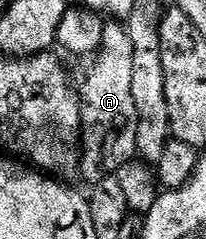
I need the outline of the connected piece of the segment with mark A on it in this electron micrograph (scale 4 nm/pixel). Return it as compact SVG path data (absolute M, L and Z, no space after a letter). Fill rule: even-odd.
M112 19L103 26L101 45L95 54L92 70L82 85L80 114L80 172L88 183L116 175L124 163L137 156L140 117L133 96L134 43L127 24ZM96 61L96 62L94 62Z

